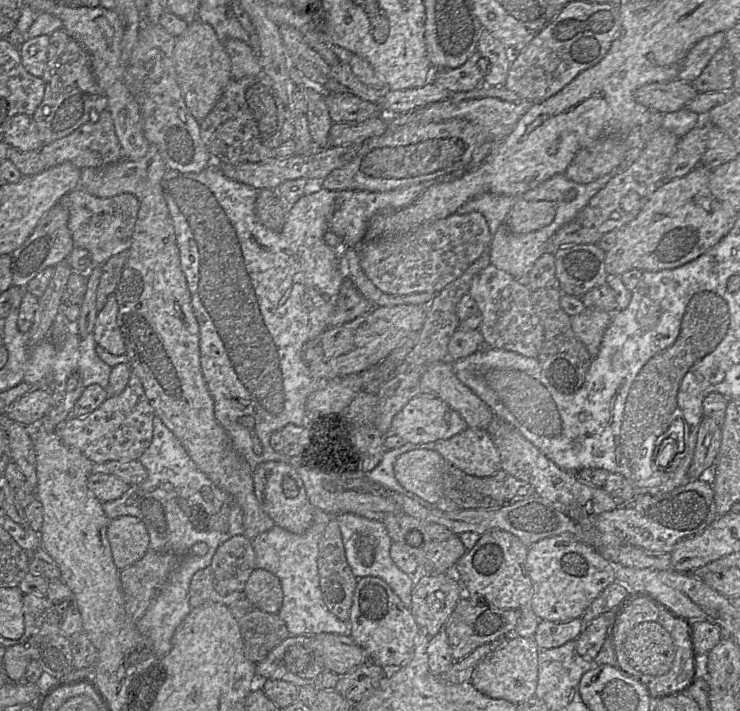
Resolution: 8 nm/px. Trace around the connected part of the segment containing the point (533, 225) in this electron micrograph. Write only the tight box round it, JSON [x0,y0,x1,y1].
[505,197,555,234]

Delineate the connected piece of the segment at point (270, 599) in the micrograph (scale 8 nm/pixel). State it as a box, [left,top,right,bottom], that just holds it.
[243,568,283,614]

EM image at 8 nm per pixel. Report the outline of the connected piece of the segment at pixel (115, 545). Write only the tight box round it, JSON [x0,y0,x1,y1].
[107,515,149,570]

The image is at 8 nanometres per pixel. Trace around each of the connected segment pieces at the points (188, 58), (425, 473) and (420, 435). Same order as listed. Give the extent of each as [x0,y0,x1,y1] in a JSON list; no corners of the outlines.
[[174,19,232,121],[394,450,445,504],[391,393,467,444]]

